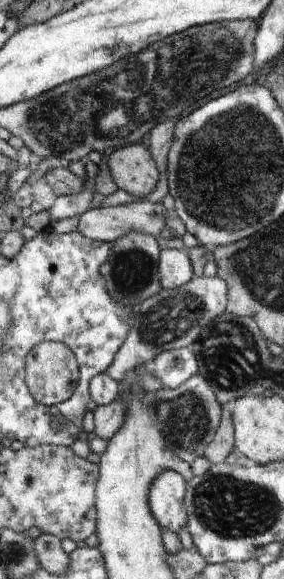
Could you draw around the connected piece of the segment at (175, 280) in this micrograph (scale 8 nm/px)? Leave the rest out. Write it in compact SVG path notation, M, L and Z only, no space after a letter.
M167 249L159 254L159 283L162 290L174 290L193 279L188 250Z

